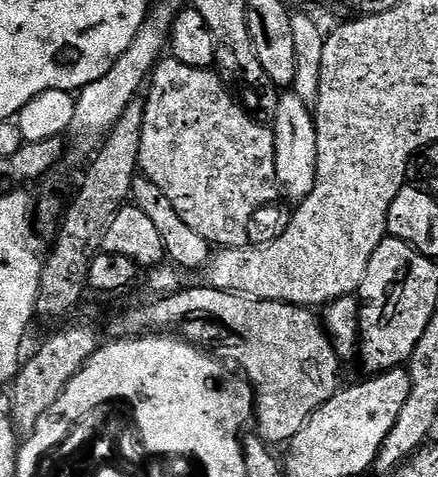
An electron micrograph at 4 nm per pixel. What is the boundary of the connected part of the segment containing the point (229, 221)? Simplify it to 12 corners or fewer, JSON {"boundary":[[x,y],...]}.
{"boundary":[[158,61],[137,164],[217,247],[279,197],[222,74]]}

